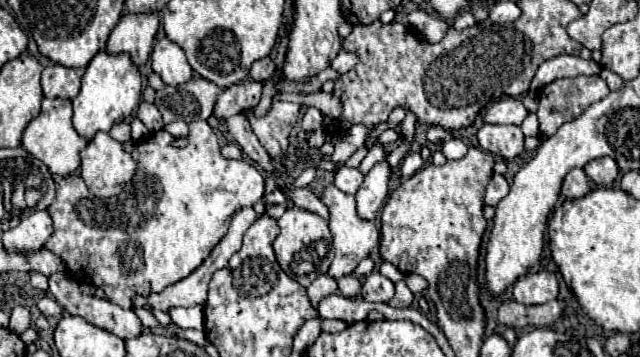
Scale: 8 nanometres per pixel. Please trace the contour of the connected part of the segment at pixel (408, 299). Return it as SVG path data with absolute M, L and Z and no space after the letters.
M400 280L400 282L396 282L396 294L394 294L394 298L388 302L388 306L392 306L392 308L408 308L408 306L412 304L412 300L414 300L412 292L410 292L408 286L404 284L404 280Z

